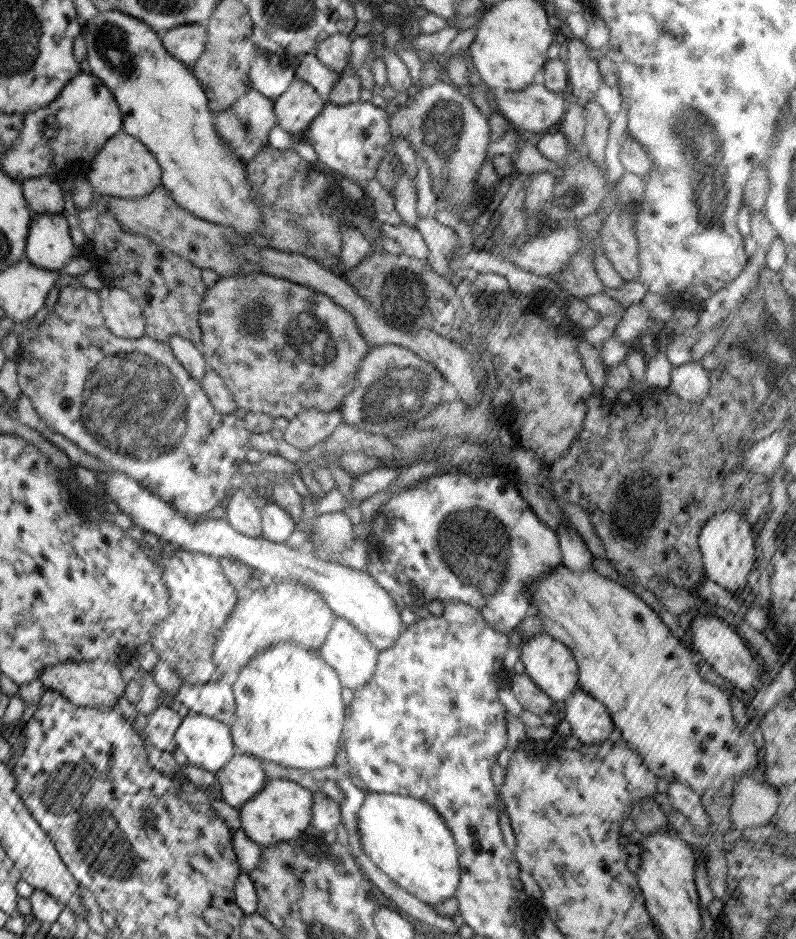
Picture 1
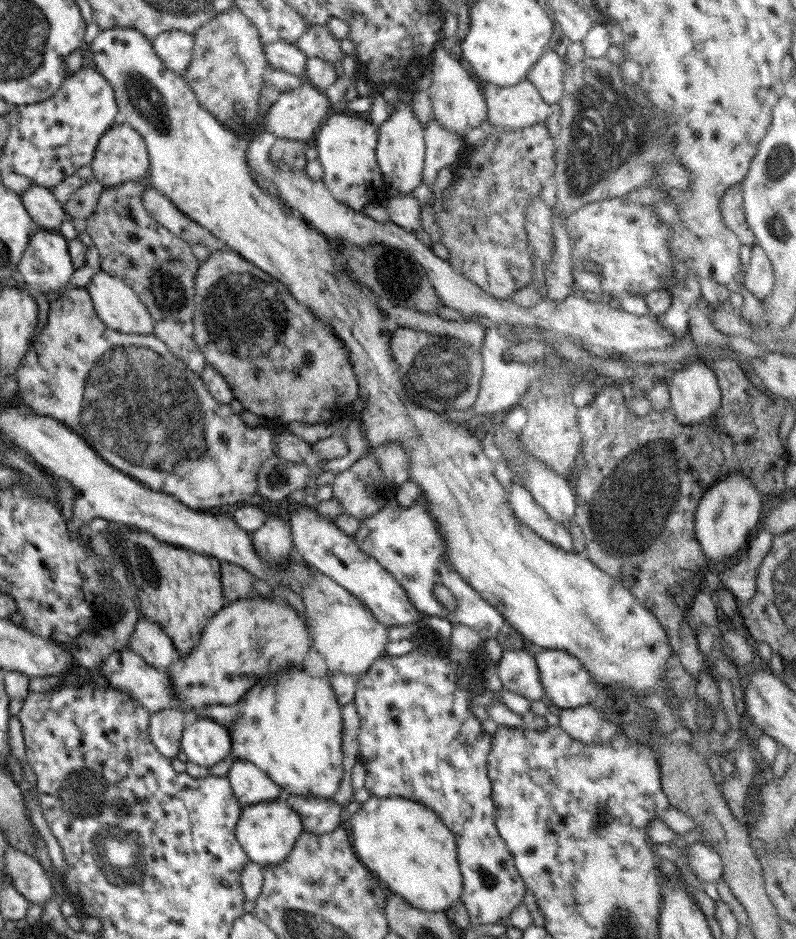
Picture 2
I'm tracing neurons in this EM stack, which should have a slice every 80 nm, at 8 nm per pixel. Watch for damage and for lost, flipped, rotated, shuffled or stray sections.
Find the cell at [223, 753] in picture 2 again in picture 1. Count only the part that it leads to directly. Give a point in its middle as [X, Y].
[209, 745]

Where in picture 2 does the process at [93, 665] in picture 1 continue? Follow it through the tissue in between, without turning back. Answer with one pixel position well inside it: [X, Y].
[14, 649]

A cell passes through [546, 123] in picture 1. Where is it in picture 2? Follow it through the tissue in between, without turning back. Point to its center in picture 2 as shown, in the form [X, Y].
[514, 108]

